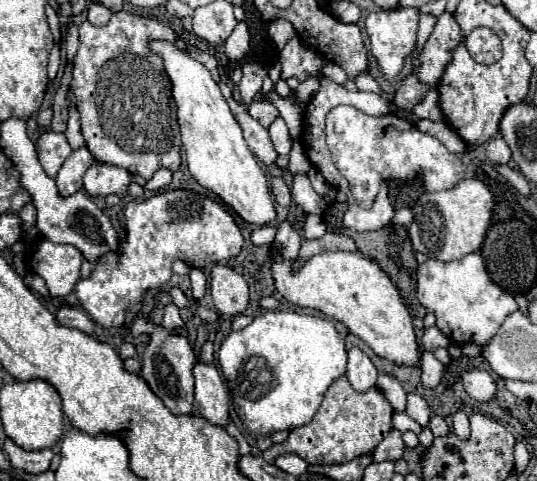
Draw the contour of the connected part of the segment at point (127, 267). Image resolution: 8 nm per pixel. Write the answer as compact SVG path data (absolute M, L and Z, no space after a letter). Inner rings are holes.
M168 190L148 200L132 200L124 210L126 240L122 254L106 254L94 266L90 278L80 280L74 288L82 308L102 328L120 328L126 308L140 302L148 288L158 288L172 276L174 260L196 260L196 268L220 264L234 258L244 238L234 218L220 202L186 190Z

